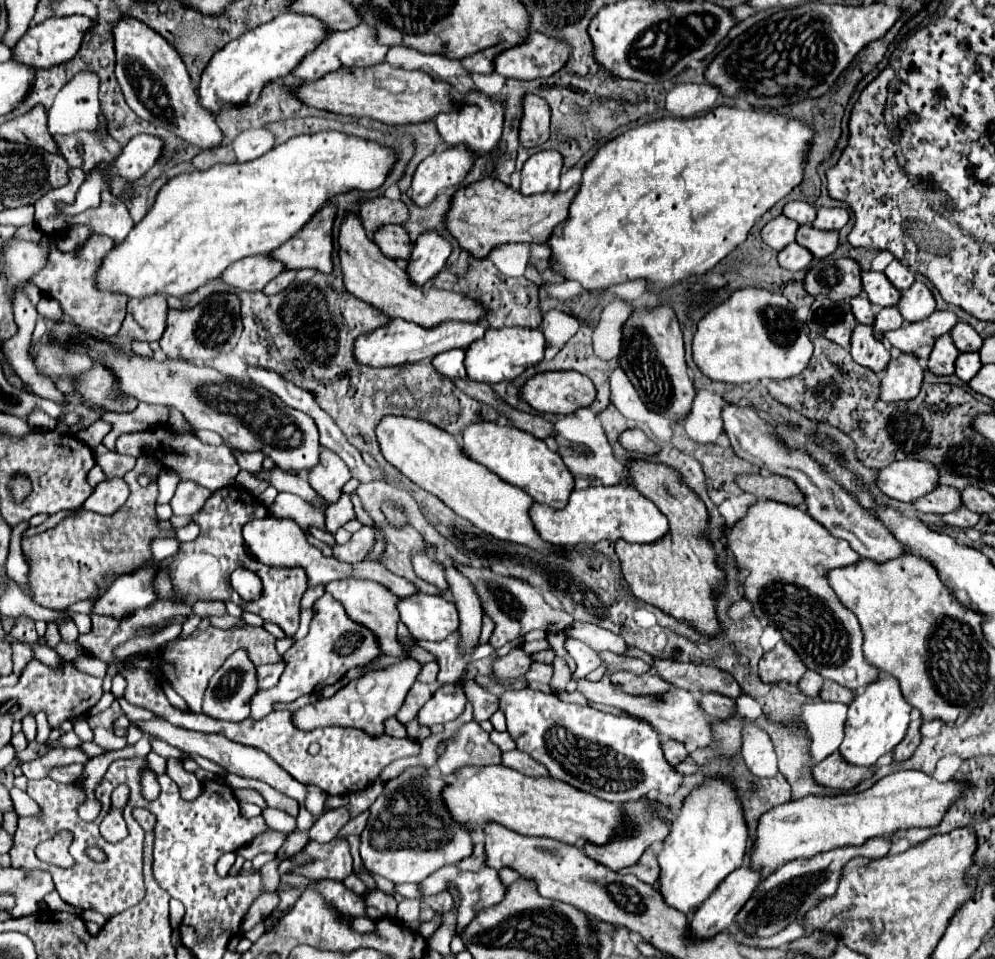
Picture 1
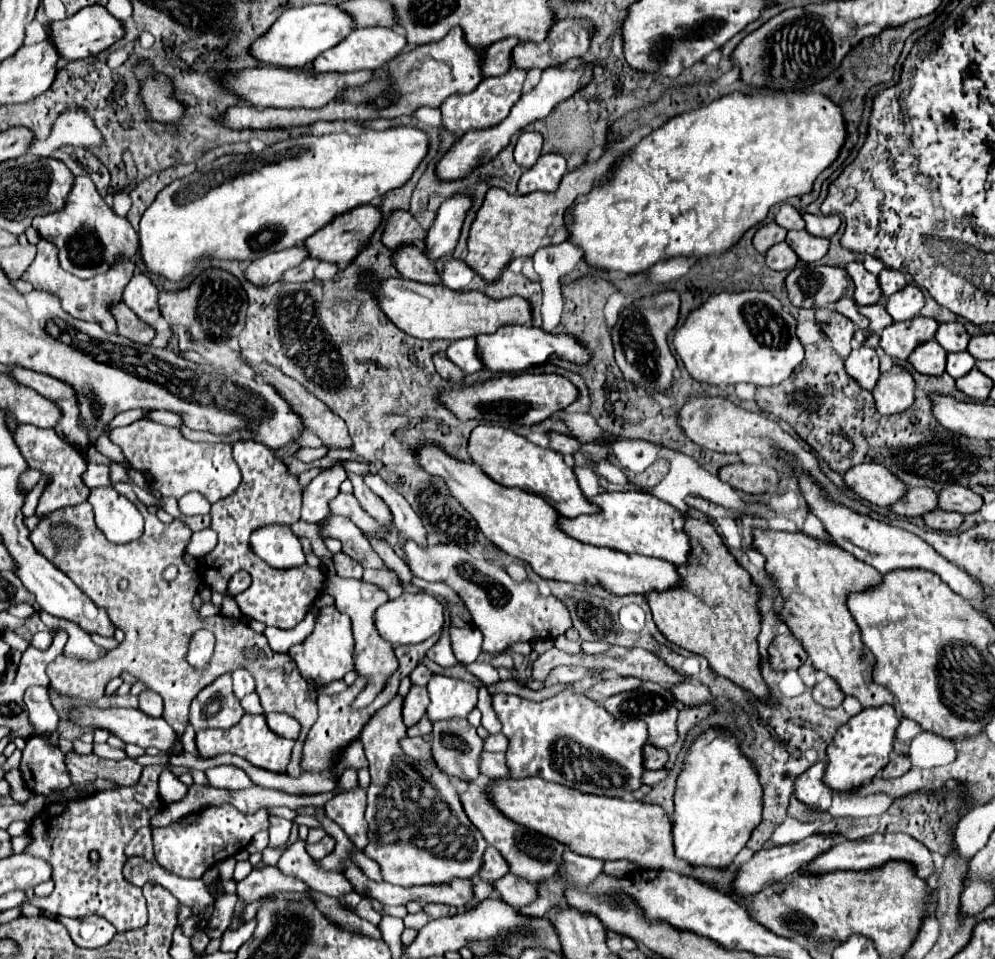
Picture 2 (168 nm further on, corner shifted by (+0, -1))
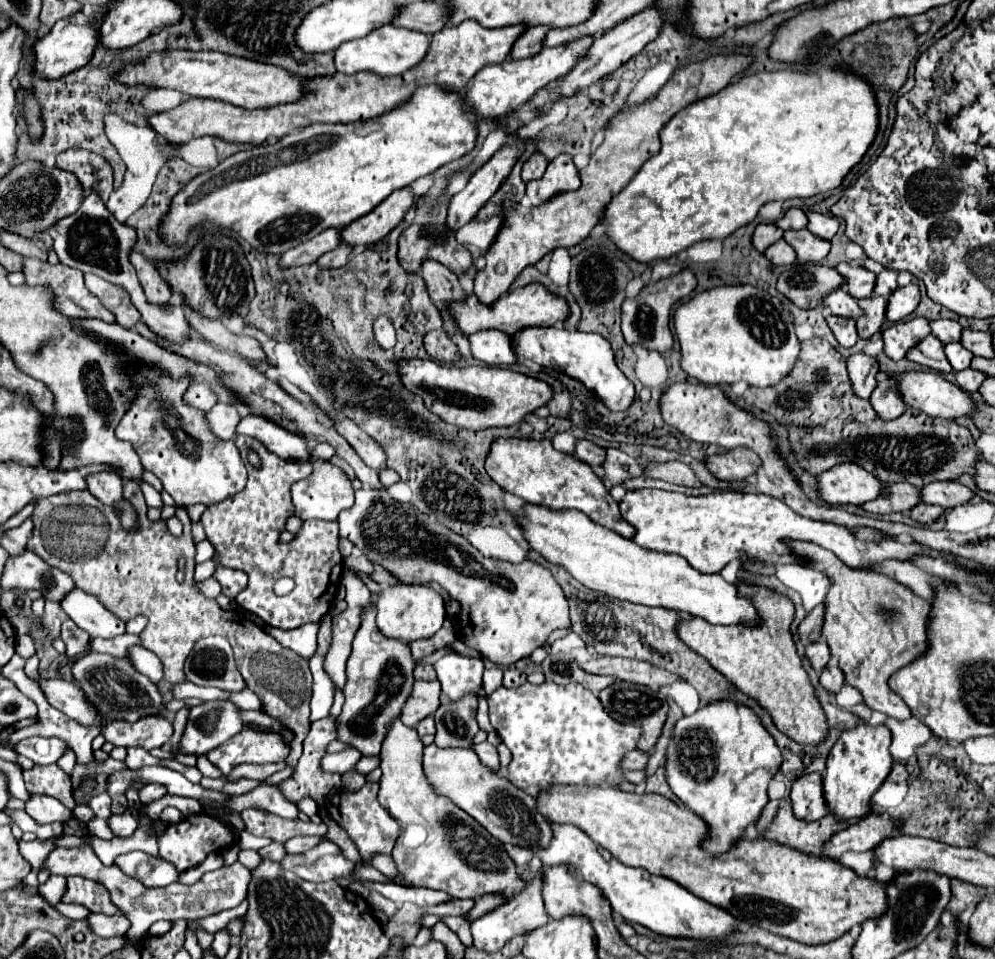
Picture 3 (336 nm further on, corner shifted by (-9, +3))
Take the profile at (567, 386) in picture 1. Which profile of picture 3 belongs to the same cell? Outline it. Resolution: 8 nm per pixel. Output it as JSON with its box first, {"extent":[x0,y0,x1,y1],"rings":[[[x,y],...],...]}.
{"extent":[397,360,551,430],"rings":[[[399,360],[397,362],[401,384],[423,398],[425,408],[437,414],[447,424],[467,430],[485,430],[493,426],[513,426],[533,410],[545,406],[551,398],[549,384],[531,376],[487,366],[439,366],[433,360]]]}

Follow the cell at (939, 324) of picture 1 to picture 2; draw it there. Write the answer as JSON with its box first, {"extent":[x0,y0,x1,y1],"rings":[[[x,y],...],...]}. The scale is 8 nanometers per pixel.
{"extent":[880,316,938,360],"rings":[[[916,316],[910,322],[894,322],[880,336],[880,348],[896,360],[906,360],[920,344],[934,338],[938,330],[934,318]]]}

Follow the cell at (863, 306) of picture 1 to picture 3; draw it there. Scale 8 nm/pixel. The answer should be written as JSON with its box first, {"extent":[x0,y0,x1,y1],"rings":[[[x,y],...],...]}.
{"extent":[823,288,859,318],"rings":[[[837,288],[835,292],[827,294],[823,300],[823,306],[827,306],[831,310],[831,314],[835,314],[835,316],[859,318],[857,300],[853,296],[849,296],[849,292],[843,292],[843,288]]]}

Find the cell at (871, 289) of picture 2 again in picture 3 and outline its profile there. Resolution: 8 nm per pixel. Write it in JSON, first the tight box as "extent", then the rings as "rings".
{"extent":[835,262,875,298],"rings":[[[841,262],[835,266],[835,270],[845,278],[847,284],[847,292],[851,292],[853,298],[867,298],[873,294],[873,286],[875,286],[875,274],[869,272],[863,266],[857,264],[849,264],[849,262]]]}

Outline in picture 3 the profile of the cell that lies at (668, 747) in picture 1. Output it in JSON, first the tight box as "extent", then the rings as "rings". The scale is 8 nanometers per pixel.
{"extent":[621,750,647,770],"rings":[[[631,750],[621,758],[621,768],[623,770],[643,770],[647,764],[647,754],[639,752],[639,750]]]}

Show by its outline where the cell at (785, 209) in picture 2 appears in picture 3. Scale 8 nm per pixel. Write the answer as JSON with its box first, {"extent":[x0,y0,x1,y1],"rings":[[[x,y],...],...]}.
{"extent":[775,208,807,230],"rings":[[[789,208],[785,216],[775,222],[775,226],[781,230],[801,230],[807,226],[807,216],[801,208]]]}

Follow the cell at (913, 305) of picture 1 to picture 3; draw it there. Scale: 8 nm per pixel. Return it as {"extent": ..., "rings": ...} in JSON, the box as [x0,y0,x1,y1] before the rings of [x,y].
{"extent":[887,284,919,322],"rings":[[[907,284],[905,288],[897,288],[887,302],[887,322],[899,322],[901,318],[907,318],[919,304],[919,288],[917,284]]]}

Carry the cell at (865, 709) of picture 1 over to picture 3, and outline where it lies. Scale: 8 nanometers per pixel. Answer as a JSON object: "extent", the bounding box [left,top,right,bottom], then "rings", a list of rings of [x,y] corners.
{"extent":[823,724,891,822],"rings":[[[861,724],[853,730],[845,730],[829,752],[827,770],[823,774],[823,796],[829,812],[837,822],[851,818],[865,818],[873,808],[873,794],[885,782],[891,772],[891,732],[885,726]]]}

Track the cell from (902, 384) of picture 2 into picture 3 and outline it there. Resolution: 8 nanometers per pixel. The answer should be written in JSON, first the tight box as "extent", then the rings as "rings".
{"extent":[869,380,905,420],"rings":[[[889,380],[877,382],[877,388],[873,390],[869,402],[881,420],[895,420],[905,412],[905,404],[899,400],[899,392],[891,388]]]}

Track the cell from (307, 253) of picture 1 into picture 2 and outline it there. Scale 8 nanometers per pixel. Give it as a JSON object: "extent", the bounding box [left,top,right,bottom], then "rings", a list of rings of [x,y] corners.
{"extent":[304,204,382,270],"rings":[[[372,204],[352,208],[350,212],[336,216],[332,222],[328,222],[324,228],[320,228],[318,232],[314,232],[314,234],[304,242],[304,246],[306,246],[306,250],[308,250],[308,256],[314,258],[314,260],[330,262],[330,264],[334,264],[338,270],[344,270],[344,268],[354,260],[354,256],[360,252],[360,248],[370,240],[372,232],[378,228],[380,220],[382,220],[382,214],[380,214],[380,210],[378,210],[376,206],[372,206]]]}

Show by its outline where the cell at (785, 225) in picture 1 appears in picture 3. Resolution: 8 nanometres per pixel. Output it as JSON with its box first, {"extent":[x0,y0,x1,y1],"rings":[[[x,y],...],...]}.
{"extent":[751,224,783,252],"rings":[[[759,224],[751,236],[751,242],[759,252],[765,252],[771,244],[775,244],[781,238],[783,238],[783,232],[773,224]]]}

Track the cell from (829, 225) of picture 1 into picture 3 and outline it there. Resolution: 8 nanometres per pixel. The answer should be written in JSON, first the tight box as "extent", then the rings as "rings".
{"extent":[807,210,839,240],"rings":[[[811,210],[807,212],[807,218],[809,218],[807,230],[813,232],[815,236],[819,236],[823,240],[831,240],[837,234],[837,228],[839,228],[837,218],[825,216],[825,214],[817,214],[817,212],[811,212]]]}

